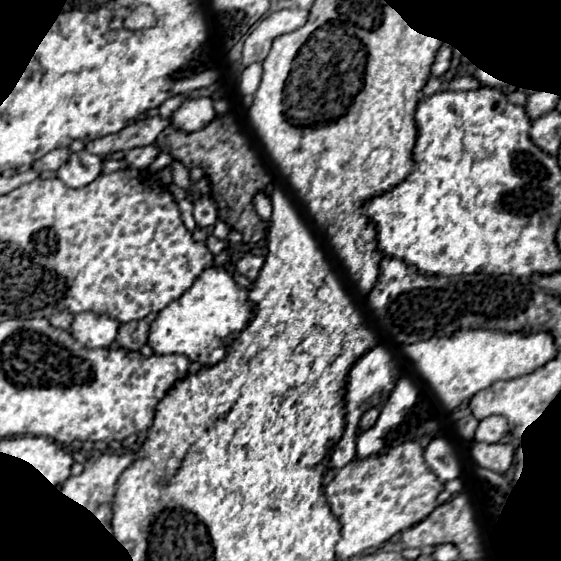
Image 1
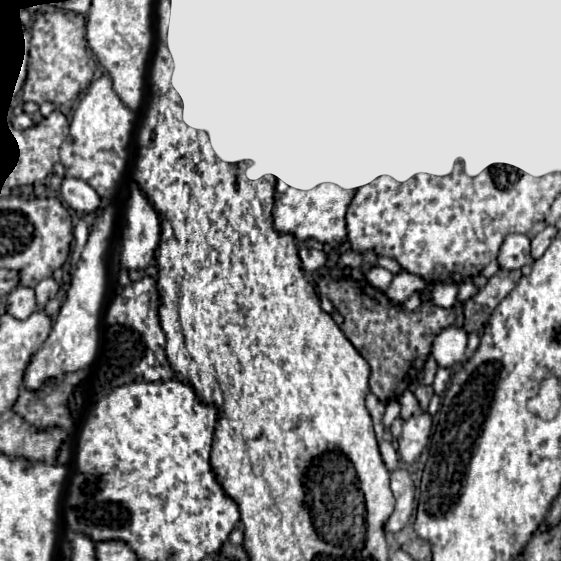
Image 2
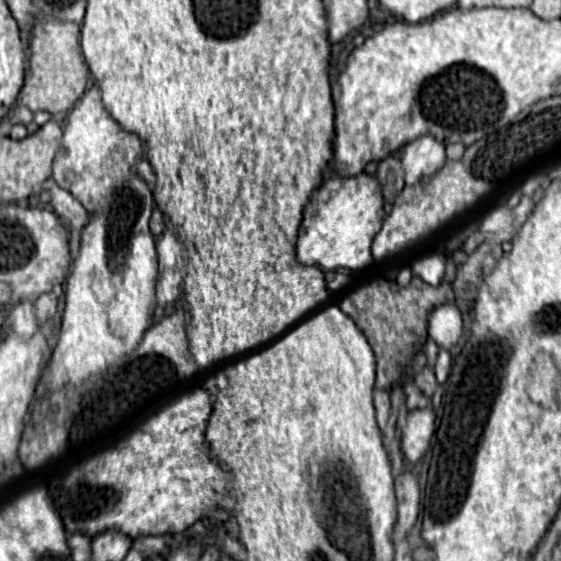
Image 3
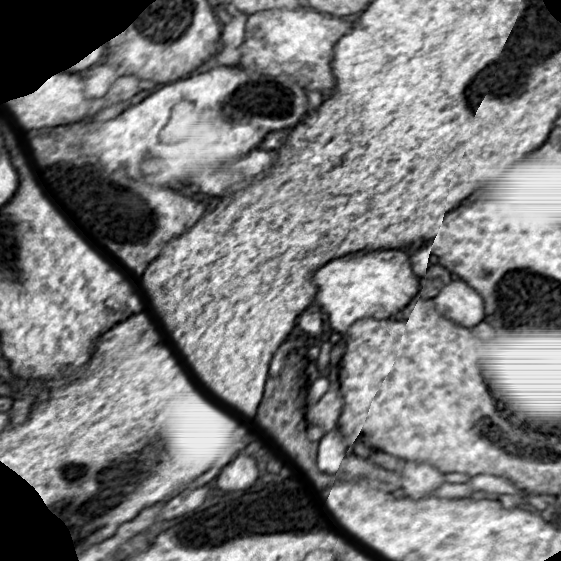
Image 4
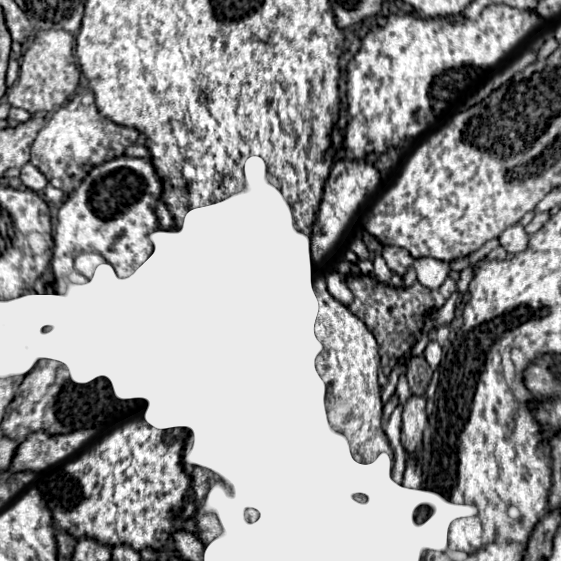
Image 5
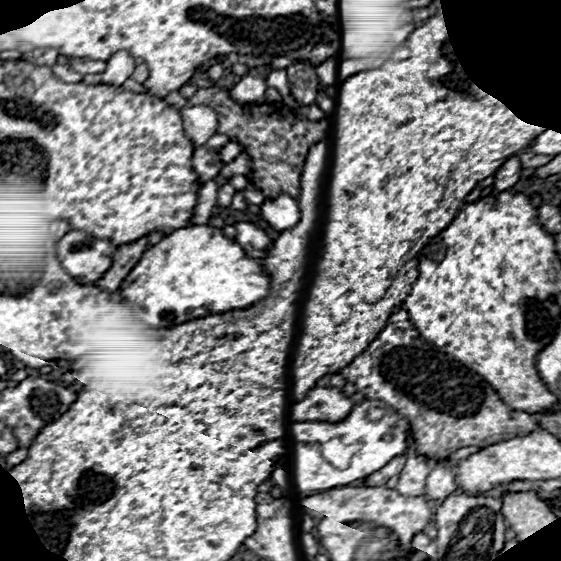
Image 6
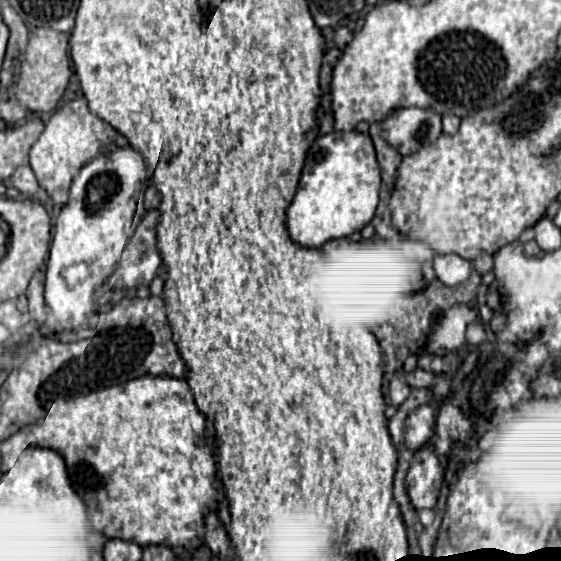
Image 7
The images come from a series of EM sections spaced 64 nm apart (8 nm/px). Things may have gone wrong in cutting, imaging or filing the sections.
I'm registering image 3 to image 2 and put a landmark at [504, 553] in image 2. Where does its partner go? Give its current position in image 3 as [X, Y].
[513, 553]

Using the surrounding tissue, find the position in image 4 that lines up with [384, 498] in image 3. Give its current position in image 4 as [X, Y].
[177, 481]

